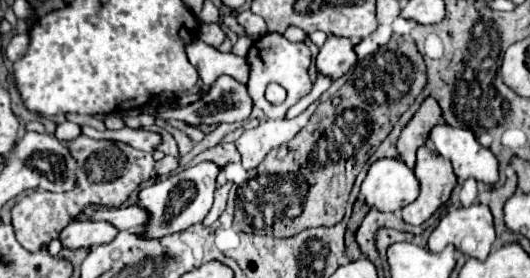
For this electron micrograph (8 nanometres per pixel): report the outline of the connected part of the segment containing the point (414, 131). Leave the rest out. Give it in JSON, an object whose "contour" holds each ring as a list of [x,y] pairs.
{"contour":[[[427,97],[419,111],[413,115],[413,119],[405,125],[405,129],[399,135],[397,141],[397,151],[399,151],[399,159],[413,169],[415,167],[415,151],[425,145],[429,131],[439,123],[441,119],[441,107],[433,97]]]}

